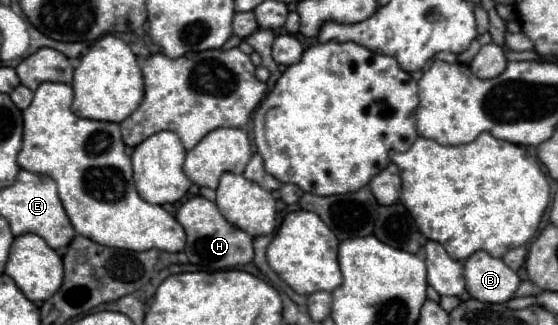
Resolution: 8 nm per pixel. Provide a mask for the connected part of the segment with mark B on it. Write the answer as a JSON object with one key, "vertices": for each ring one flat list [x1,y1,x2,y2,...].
{"vertices":[[482,250,464,262,464,278,468,294,486,304,508,302,520,286,520,278,512,268]]}

